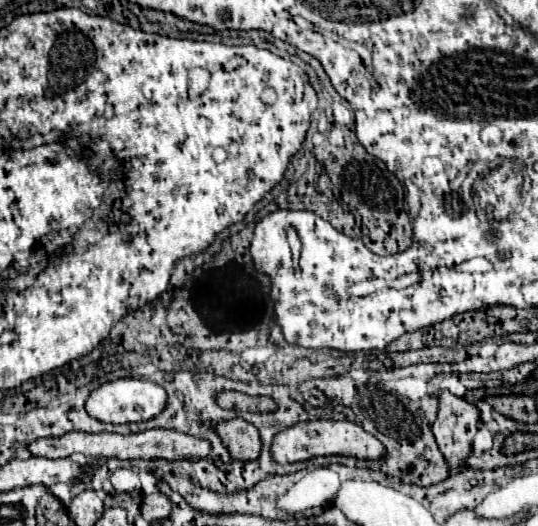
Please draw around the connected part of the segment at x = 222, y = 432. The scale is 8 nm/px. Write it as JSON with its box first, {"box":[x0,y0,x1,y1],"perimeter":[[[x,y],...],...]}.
{"box":[219,418,261,460],"perimeter":[[[243,418],[223,422],[223,426],[219,426],[219,436],[235,460],[257,460],[261,454],[259,430]]]}

